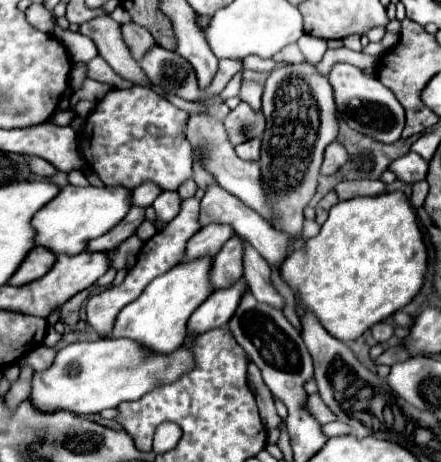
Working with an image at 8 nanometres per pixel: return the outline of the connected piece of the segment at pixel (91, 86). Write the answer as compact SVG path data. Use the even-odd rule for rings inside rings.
M87 78L82 88L71 95L71 106L74 106L80 99L99 101L110 91L110 89L111 87L107 84Z

